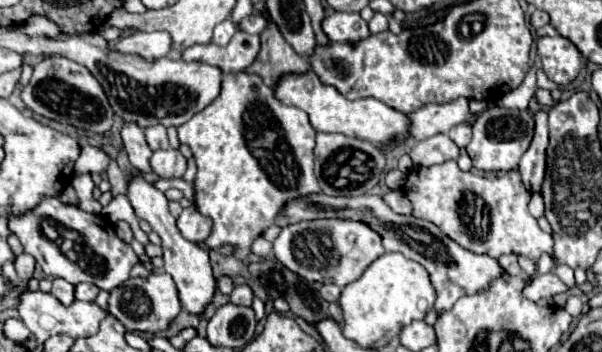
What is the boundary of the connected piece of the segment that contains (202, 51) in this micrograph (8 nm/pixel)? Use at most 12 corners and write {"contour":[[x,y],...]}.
{"contour":[[242,30],[228,46],[186,48],[186,62],[206,62],[224,74],[248,68],[260,38]]}

